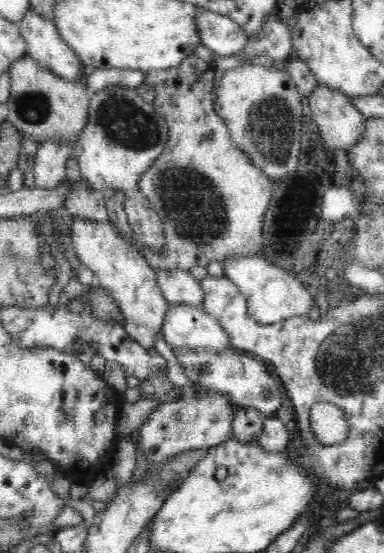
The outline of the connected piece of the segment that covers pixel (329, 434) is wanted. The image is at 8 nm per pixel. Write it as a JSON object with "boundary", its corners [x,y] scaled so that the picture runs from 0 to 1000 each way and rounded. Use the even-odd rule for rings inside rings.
{"boundary":[[[862,729],[818,731],[807,743],[807,767],[820,794],[844,807],[888,803],[909,781],[904,756]]]}

